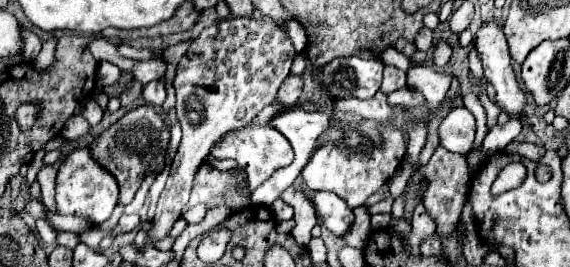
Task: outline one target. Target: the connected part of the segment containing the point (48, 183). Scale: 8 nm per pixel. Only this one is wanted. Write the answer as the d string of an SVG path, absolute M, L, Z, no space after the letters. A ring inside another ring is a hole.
M60 156L56 163L52 166L44 166L37 175L37 180L41 187L42 202L52 212L56 212L55 207L55 179L59 166L65 158Z

